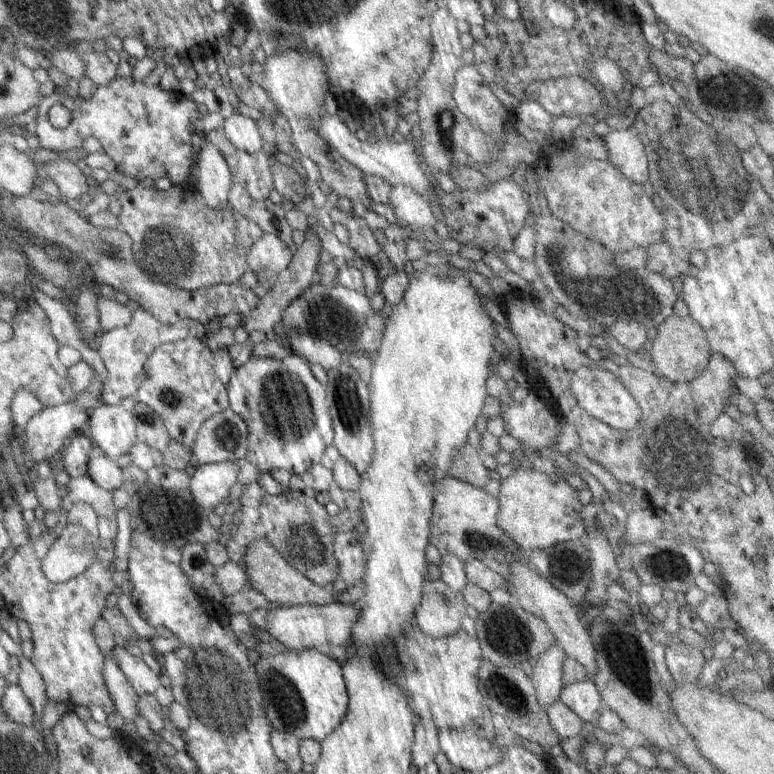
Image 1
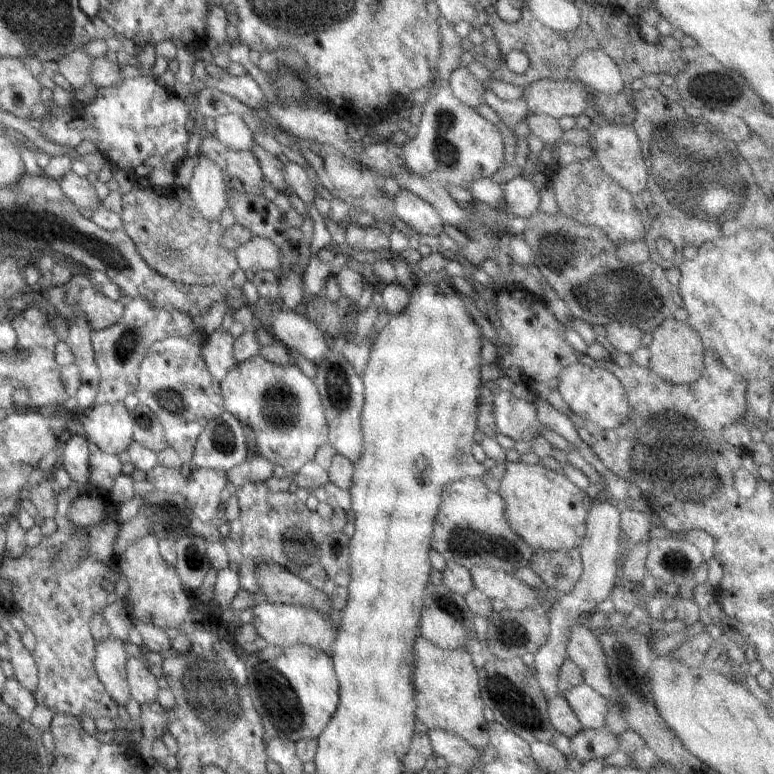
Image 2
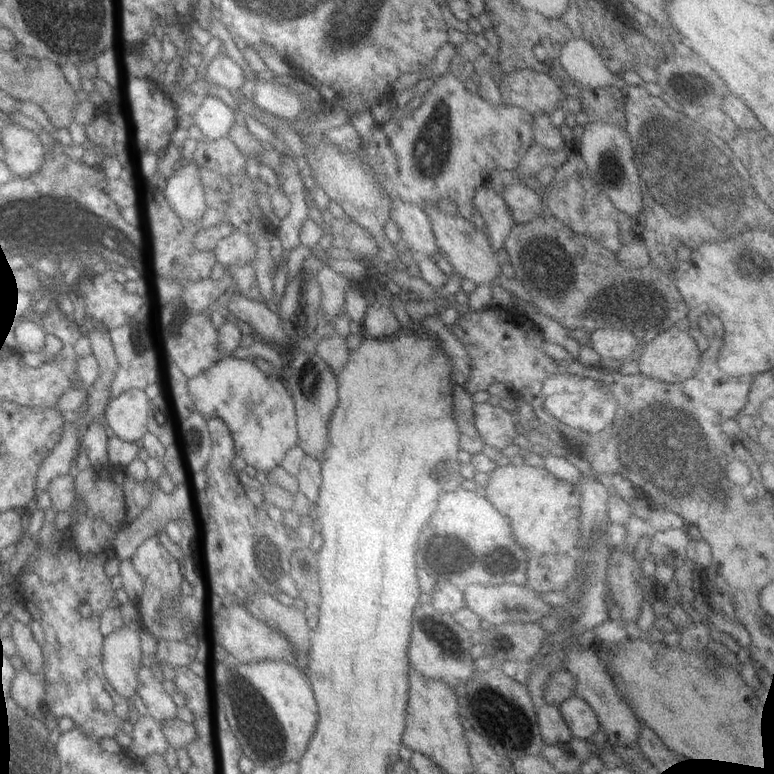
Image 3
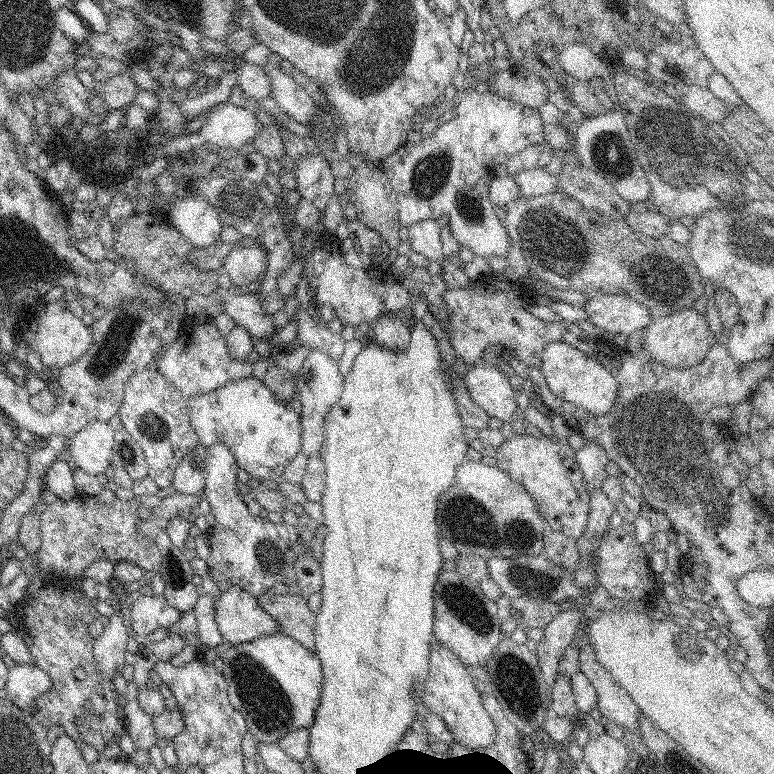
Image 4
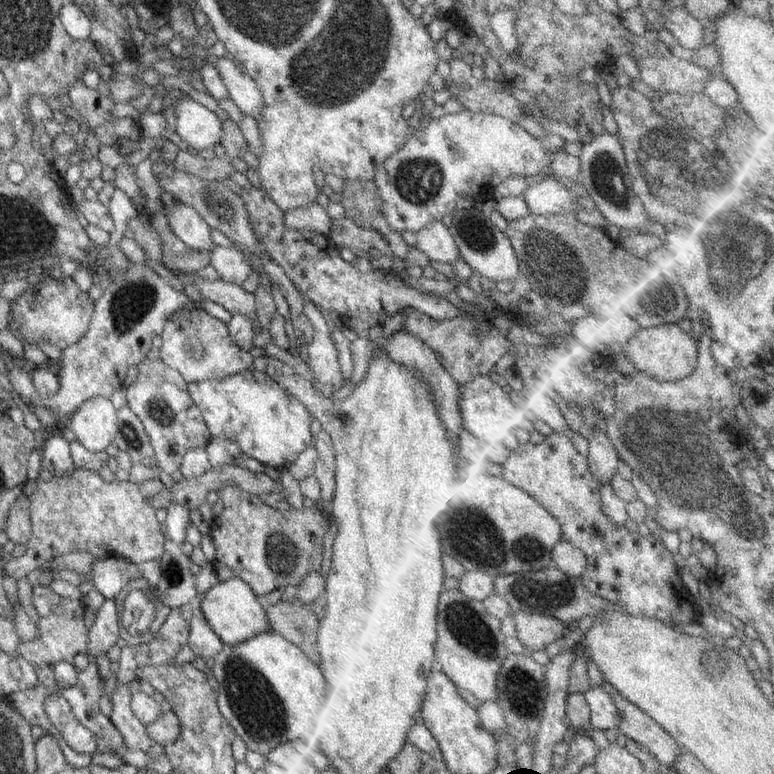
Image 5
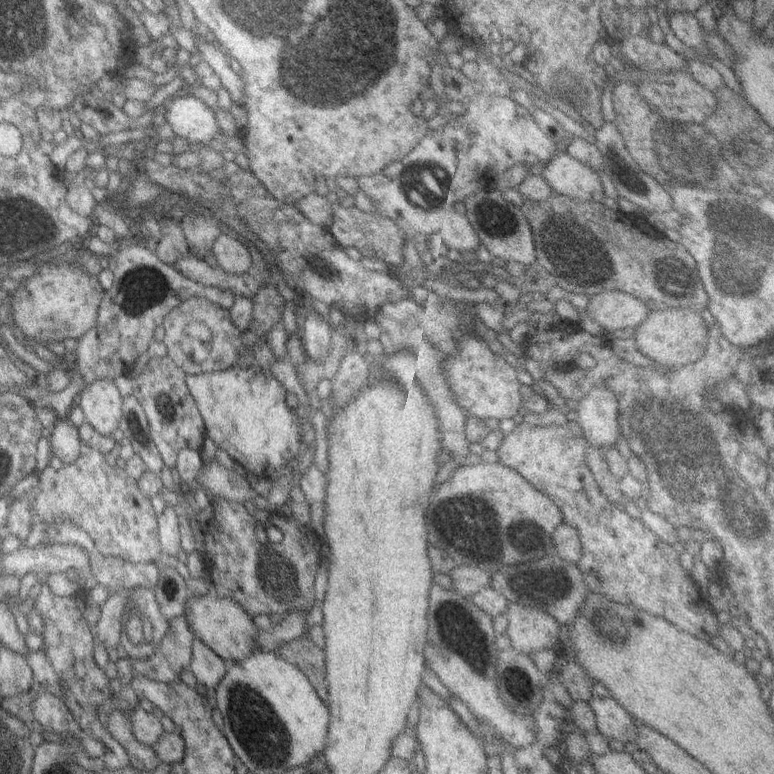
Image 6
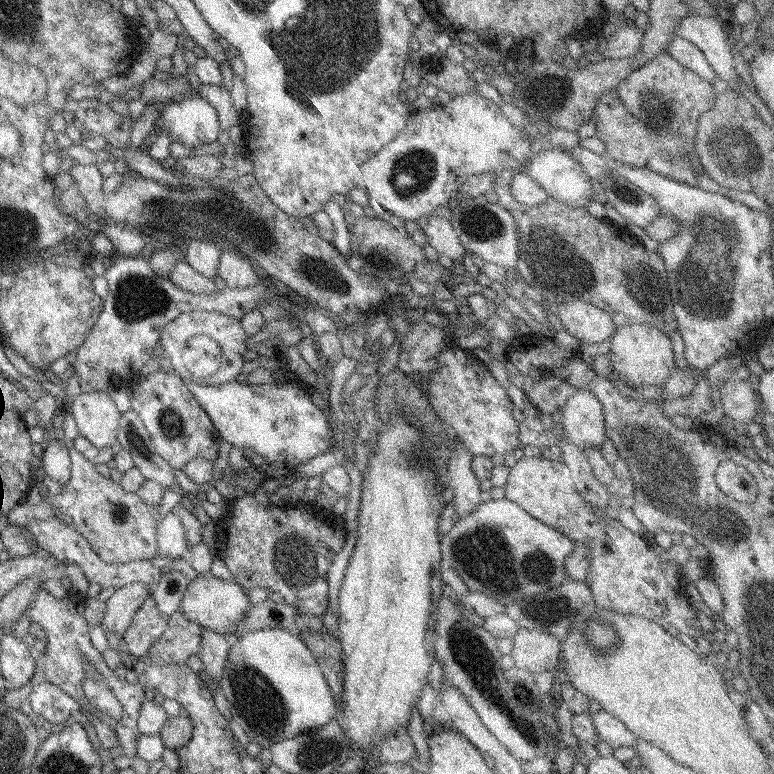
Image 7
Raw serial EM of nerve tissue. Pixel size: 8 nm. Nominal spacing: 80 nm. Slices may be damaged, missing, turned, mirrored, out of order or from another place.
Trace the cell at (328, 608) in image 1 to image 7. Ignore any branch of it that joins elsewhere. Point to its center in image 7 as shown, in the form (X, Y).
(216, 606)

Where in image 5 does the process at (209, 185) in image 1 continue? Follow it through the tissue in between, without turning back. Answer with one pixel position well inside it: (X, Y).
(187, 225)

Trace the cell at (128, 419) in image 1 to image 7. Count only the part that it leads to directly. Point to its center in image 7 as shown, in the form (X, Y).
(96, 419)

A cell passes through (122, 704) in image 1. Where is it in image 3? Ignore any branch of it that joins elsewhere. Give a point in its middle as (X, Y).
(120, 651)

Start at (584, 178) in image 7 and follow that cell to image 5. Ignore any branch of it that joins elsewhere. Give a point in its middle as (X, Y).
(546, 197)

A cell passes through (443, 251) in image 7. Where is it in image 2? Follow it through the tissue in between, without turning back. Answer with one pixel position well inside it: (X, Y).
(414, 212)

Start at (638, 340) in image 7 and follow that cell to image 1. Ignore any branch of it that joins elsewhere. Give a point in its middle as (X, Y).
(680, 352)

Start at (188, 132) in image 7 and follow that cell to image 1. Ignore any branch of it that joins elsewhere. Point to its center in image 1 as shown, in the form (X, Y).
(243, 132)

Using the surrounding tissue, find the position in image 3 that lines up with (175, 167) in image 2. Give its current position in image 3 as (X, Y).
(165, 163)

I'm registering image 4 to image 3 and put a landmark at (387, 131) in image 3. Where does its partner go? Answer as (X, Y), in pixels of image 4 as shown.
(405, 151)

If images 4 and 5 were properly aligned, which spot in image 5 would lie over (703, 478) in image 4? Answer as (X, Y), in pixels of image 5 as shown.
(726, 482)

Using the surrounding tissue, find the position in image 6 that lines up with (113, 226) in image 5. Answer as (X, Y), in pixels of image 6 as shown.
(123, 222)

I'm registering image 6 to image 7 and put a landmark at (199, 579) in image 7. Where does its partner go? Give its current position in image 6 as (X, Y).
(188, 587)

